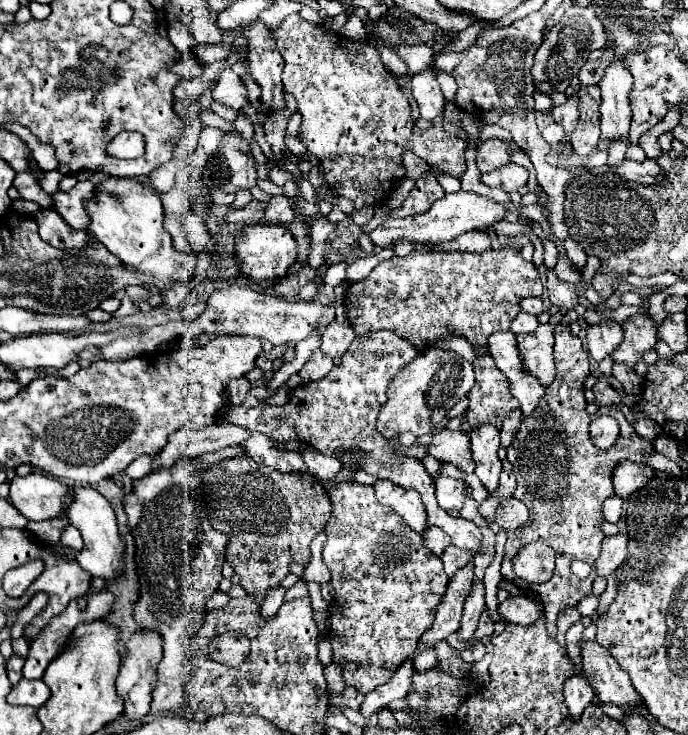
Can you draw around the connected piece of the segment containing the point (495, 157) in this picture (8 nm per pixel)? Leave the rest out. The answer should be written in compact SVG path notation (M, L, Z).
M489 138L485 140L479 148L477 148L477 156L475 156L475 164L481 170L481 174L491 172L493 168L499 168L501 164L509 162L509 154L507 154L507 144L497 140L497 138Z

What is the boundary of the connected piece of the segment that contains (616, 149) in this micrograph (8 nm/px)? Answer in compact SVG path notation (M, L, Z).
M613 142L611 146L608 147L608 160L607 165L614 168L617 164L621 164L625 159L624 154L627 150L627 146L623 142Z

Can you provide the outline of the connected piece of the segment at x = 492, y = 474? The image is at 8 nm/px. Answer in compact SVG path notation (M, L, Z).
M483 424L481 428L477 428L477 432L469 432L469 438L471 438L473 460L477 464L475 476L489 492L495 492L501 474L501 460L497 456L499 430L489 424Z

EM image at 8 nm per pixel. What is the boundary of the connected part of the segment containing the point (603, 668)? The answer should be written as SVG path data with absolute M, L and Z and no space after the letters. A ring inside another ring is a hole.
M595 640L581 644L583 656L583 674L589 678L597 698L601 702L617 704L623 712L639 712L643 716L645 702L641 694L633 688L629 674L619 668L619 664L601 648Z

